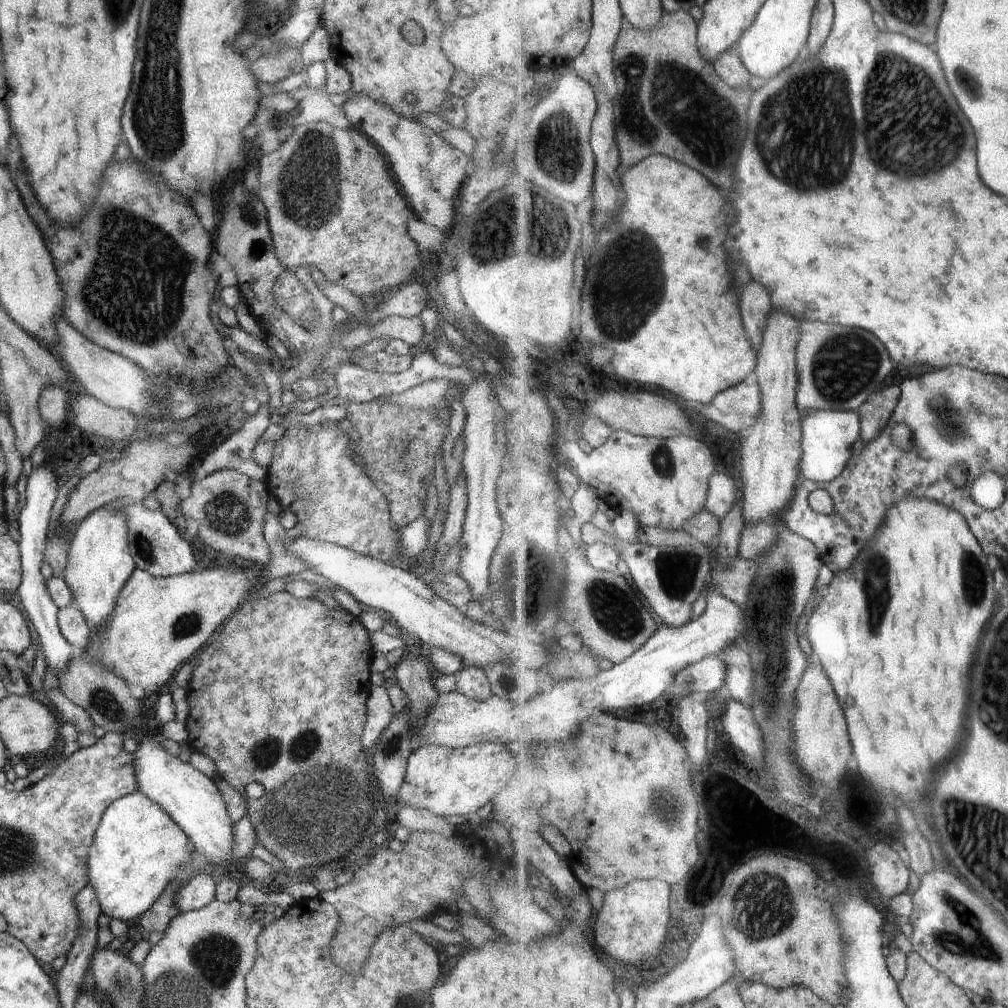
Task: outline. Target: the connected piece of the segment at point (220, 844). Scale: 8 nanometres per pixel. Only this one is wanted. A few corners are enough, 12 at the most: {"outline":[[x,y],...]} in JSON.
{"outline":[[146,734],[138,791],[210,864],[236,864],[234,822],[213,779]]}

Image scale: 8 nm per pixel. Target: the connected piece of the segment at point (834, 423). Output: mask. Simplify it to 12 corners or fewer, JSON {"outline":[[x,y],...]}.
{"outline":[[859,411],[803,419],[802,475],[813,485],[845,473],[862,435]]}

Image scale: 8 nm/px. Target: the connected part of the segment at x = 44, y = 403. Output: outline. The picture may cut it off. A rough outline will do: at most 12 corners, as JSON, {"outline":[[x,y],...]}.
{"outline":[[46,386],[38,398],[38,412],[47,428],[69,420],[70,393]]}

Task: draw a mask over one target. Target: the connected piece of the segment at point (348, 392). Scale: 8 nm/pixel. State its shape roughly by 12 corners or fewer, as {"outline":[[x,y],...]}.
{"outline":[[340,364],[332,381],[347,408],[414,388],[414,364],[394,374]]}

